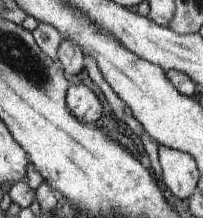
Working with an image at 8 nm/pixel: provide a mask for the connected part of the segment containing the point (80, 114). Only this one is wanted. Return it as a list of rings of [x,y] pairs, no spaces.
[[[82,82],[77,86],[68,87],[65,99],[71,114],[84,124],[101,122],[102,104],[96,94]]]

